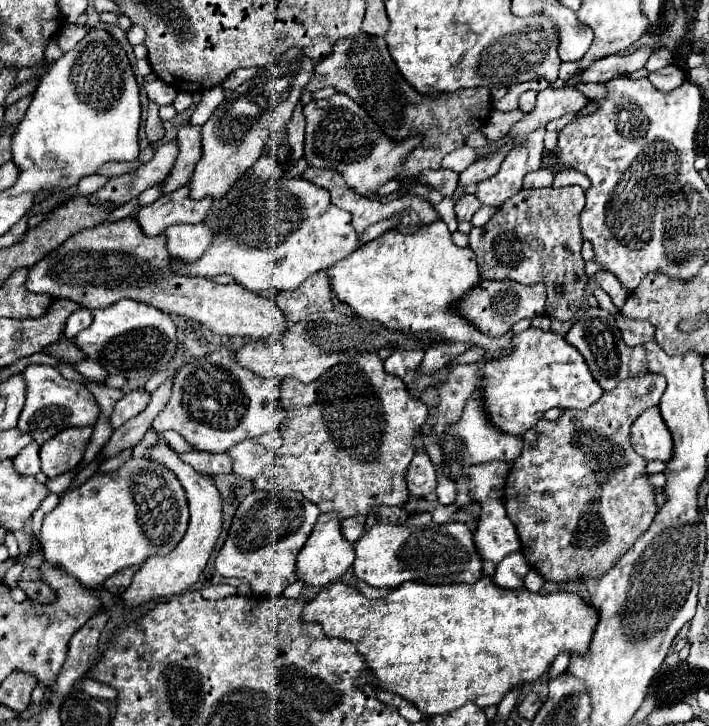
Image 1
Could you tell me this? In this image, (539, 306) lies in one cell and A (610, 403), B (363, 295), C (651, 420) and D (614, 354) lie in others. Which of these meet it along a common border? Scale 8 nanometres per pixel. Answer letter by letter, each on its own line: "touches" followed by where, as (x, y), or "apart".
A: apart
B: touches (479, 327)
C: apart
D: apart

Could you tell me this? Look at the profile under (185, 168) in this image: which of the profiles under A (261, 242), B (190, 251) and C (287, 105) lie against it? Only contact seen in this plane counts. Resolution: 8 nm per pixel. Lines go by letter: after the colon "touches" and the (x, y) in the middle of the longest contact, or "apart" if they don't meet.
A: apart
B: apart
C: touches (200, 156)

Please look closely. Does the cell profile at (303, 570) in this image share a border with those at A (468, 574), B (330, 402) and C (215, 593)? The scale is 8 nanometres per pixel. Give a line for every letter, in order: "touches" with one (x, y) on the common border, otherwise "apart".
A: touches (354, 554)
B: touches (335, 512)
C: apart

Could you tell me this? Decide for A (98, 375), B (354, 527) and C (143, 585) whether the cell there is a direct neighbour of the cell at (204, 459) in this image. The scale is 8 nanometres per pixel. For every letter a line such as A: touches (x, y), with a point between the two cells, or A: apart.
A: apart
B: apart
C: touches (193, 467)

